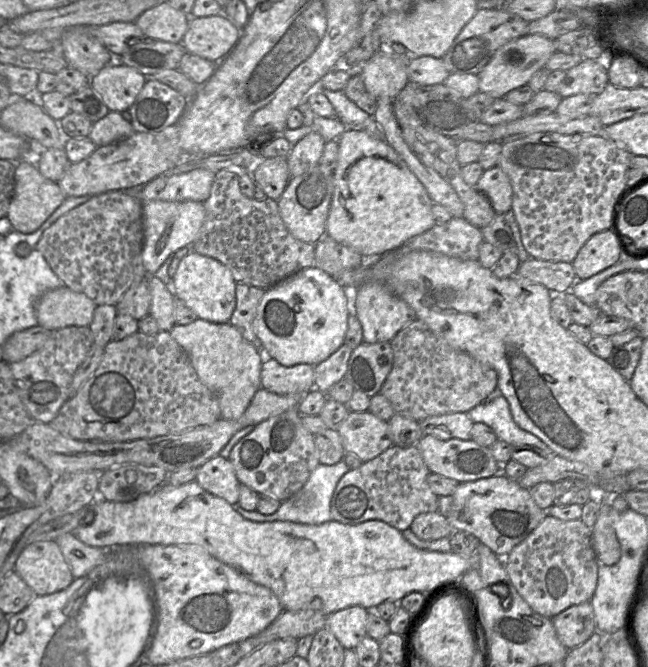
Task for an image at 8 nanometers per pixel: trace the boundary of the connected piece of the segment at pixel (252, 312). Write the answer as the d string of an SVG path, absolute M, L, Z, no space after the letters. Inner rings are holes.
M237 283L236 307L229 321L242 334L243 338L258 351L262 349L263 345L254 331L254 319L267 290Z

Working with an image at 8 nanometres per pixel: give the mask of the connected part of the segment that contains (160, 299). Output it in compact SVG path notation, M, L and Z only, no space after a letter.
M149 276L151 306L149 315L157 322L160 331L170 332L175 322L175 296L158 277Z

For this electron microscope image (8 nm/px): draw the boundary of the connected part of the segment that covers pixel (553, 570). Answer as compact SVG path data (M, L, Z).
M546 514L540 524L503 558L503 564L521 597L536 613L547 618L553 618L572 605L589 602L596 590L598 559L591 545L591 529L580 519L561 520Z

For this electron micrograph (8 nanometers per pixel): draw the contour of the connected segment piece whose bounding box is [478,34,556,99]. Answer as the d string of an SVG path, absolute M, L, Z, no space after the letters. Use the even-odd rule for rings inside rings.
M526 34L507 42L496 50L478 73L479 92L488 93L495 99L503 98L509 91L526 85L554 52L554 41L539 34Z

